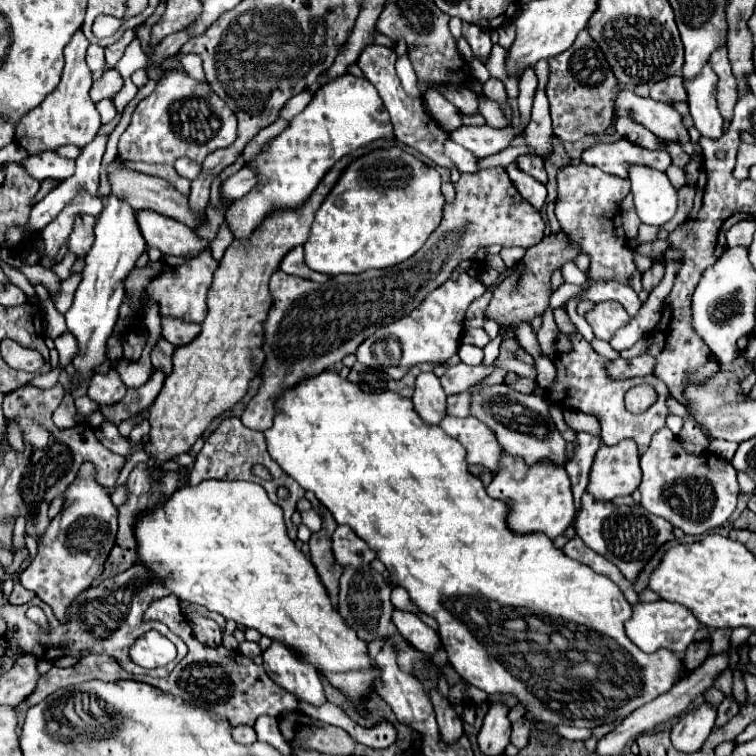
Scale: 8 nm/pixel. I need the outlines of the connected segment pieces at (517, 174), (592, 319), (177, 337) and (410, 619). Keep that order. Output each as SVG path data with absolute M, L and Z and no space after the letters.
M511 163L507 167L507 173L513 181L513 185L517 187L517 191L535 207L535 209L541 209L543 203L545 203L545 197L547 197L547 189L543 183L539 183L537 179L533 179L531 175L527 175L525 171L521 171L517 167L517 163Z
M605 301L597 303L593 311L585 315L587 323L593 327L593 333L597 339L609 341L617 329L629 323L629 315L625 315L625 309L617 301Z
M163 317L161 319L161 335L171 343L171 345L181 345L181 343L189 343L189 339L197 337L197 331L201 331L201 327L197 323L179 319L179 317Z
M395 609L393 611L393 625L419 651L425 651L425 653L433 655L433 651L439 647L437 631L427 627L415 613Z

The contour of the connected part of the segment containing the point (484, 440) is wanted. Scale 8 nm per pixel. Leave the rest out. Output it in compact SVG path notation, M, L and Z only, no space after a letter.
M445 417L439 427L455 437L467 451L465 461L469 465L483 465L489 471L497 469L499 457L501 457L501 445L497 443L493 431L489 431L489 427L485 427L485 423L481 423L479 419L473 417Z

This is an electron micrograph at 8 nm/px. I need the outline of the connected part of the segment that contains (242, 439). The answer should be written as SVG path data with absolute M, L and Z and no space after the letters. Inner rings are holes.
M225 417L219 427L207 437L203 449L199 451L197 459L195 459L195 465L189 469L189 485L197 485L205 479L245 479L245 481L255 481L259 483L271 497L273 503L277 503L283 511L285 511L285 525L287 525L287 533L293 541L297 541L297 527L291 523L291 515L295 513L295 505L301 497L305 497L305 489L295 481L291 479L285 471L281 471L281 467L277 467L277 463L271 459L269 451L267 451L267 445L265 445L265 435L259 433L259 431L253 431L253 429L247 429L239 417ZM253 465L263 465L269 469L271 473L271 479L269 481L263 481L259 479L257 475L253 475ZM279 485L285 485L289 489L289 499L279 499L277 497L277 487Z

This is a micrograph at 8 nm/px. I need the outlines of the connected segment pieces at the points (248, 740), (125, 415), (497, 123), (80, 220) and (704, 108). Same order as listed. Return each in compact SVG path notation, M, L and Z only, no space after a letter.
M235 727L233 729L233 739L241 745L251 745L251 743L257 741L253 727Z
M155 371L149 381L137 389L127 389L125 397L113 405L101 405L99 411L103 413L105 421L119 425L123 419L129 419L141 411L147 411L149 405L153 403L153 399L157 397L157 393L161 391L165 381L165 373L163 371Z
M477 95L477 99L479 99L479 113L485 117L487 125L491 125L491 127L507 127L509 125L509 123L505 123L505 117L501 115L501 107L497 107L497 103L493 103L485 95Z
M91 215L77 216L67 241L67 251L83 259L93 245L95 223L96 218Z
M709 65L687 87L689 111L693 109L691 117L695 121L695 127L701 133L701 137L709 139L719 139L723 135L723 117L717 111L715 87L717 87L717 75L711 71Z

